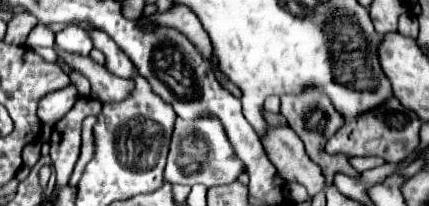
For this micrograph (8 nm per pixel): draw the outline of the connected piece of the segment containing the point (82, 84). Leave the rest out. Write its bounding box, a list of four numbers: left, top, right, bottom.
[69,73,91,97]

